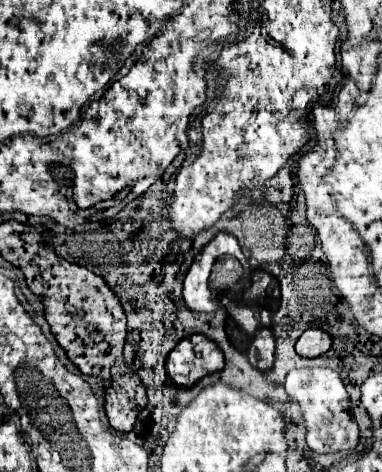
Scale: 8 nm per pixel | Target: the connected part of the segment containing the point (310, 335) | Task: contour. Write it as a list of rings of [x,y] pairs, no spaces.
[[[312,328],[312,330],[306,330],[298,338],[296,352],[300,356],[306,356],[306,358],[316,358],[316,356],[322,356],[324,352],[328,352],[330,344],[332,344],[332,338],[326,332]]]

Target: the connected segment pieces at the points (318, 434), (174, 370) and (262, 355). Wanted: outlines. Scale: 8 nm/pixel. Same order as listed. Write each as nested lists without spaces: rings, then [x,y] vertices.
[[[300,368],[292,370],[286,376],[284,384],[288,396],[300,404],[304,424],[306,424],[306,442],[314,452],[338,452],[352,450],[358,444],[358,424],[350,414],[350,398],[344,382],[338,372],[332,368]]]
[[[202,334],[184,338],[166,360],[166,370],[172,382],[180,388],[192,388],[204,376],[220,372],[224,356],[220,348]]]
[[[270,328],[258,330],[254,336],[254,342],[248,348],[250,364],[260,372],[266,372],[274,366],[274,352],[276,352],[276,342],[274,342],[272,330]]]

